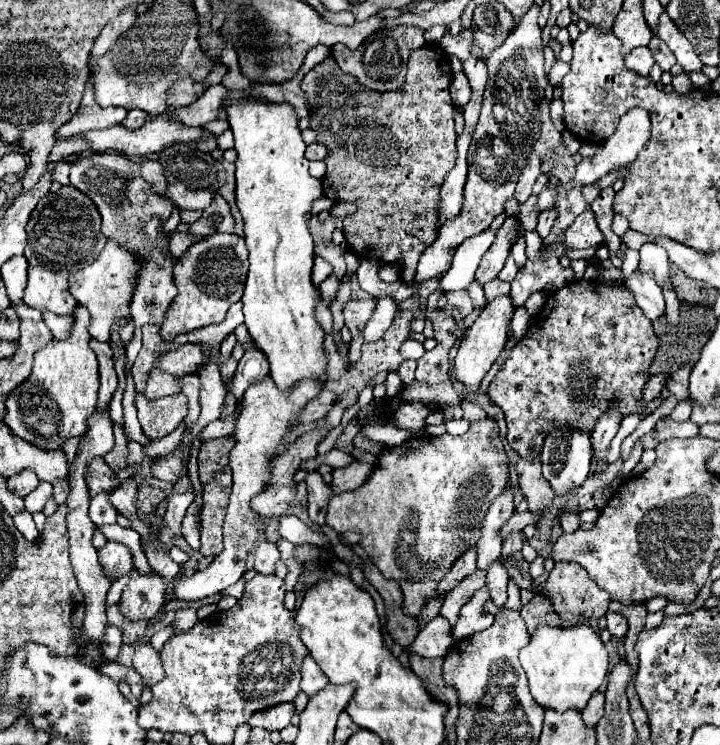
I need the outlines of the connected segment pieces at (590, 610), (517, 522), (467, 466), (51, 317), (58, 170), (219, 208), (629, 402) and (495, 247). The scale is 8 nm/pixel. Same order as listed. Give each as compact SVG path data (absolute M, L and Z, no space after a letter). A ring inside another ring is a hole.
M556 563L548 579L538 587L538 593L550 599L554 611L560 615L564 625L576 625L592 617L604 617L610 603L610 595L596 587L596 583L592 583L590 575L586 575L586 571L578 563Z
M530 511L514 513L512 519L508 519L508 521L504 523L504 527L500 529L500 539L504 541L506 535L510 535L512 531L522 531L522 529L524 529L526 525L530 525L530 523L538 523L538 515L534 515L534 513L530 513Z
M492 419L472 423L470 429L458 437L448 433L440 437L412 437L398 447L384 447L372 475L362 487L332 495L326 523L338 535L346 531L358 531L362 535L360 545L364 545L364 551L372 557L380 573L400 585L404 615L418 617L438 589L438 581L446 575L448 567L480 539L480 519L484 519L492 499L504 491L508 475L508 457L498 435L498 425Z
M46 311L46 313L42 313L42 317L44 317L44 323L48 325L48 329L52 331L52 335L54 335L56 341L68 339L72 323L74 323L72 315L56 315L56 313L48 313Z
M62 161L56 163L56 167L54 167L54 181L62 183L62 185L70 185L68 175L70 175L70 165L68 163L62 163Z
M216 193L210 207L202 211L202 217L190 225L190 231L200 237L208 237L212 233L234 233L234 217L220 193Z
M598 279L594 281L570 281L562 289L556 289L548 295L540 313L530 319L528 333L518 341L510 359L498 373L498 377L488 387L488 397L494 405L504 411L508 425L508 445L520 457L538 457L544 445L548 431L554 427L568 425L572 429L582 429L592 433L596 419L608 411L608 403L616 399L620 403L622 417L626 415L650 415L662 405L662 397L640 405L642 389L650 379L650 365L658 351L658 337L652 329L652 323L636 307L632 293L624 283L606 285ZM588 383L592 383L592 393L588 395Z
M506 217L504 225L496 231L496 241L492 243L492 247L486 251L486 255L482 257L478 269L476 269L476 281L480 285L486 285L488 281L496 279L498 271L504 267L504 261L510 253L512 247L512 237L514 237L514 217Z

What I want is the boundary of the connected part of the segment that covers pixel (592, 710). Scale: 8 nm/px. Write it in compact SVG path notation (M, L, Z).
M596 693L596 695L588 701L586 709L582 711L584 725L586 725L586 727L596 727L598 721L600 721L600 717L602 717L602 713L604 713L604 695L602 695L602 693Z

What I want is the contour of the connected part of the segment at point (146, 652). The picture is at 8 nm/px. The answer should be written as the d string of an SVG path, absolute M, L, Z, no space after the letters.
M150 643L138 645L134 653L134 669L140 673L142 683L146 687L156 685L160 679L164 679L164 667L160 663L160 655L152 649Z

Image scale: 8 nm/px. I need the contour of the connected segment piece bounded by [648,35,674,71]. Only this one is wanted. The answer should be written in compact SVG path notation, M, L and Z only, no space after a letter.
M652 37L648 49L652 51L656 63L662 67L662 71L670 71L670 67L674 65L674 53L670 51L670 47L660 39L660 37Z

